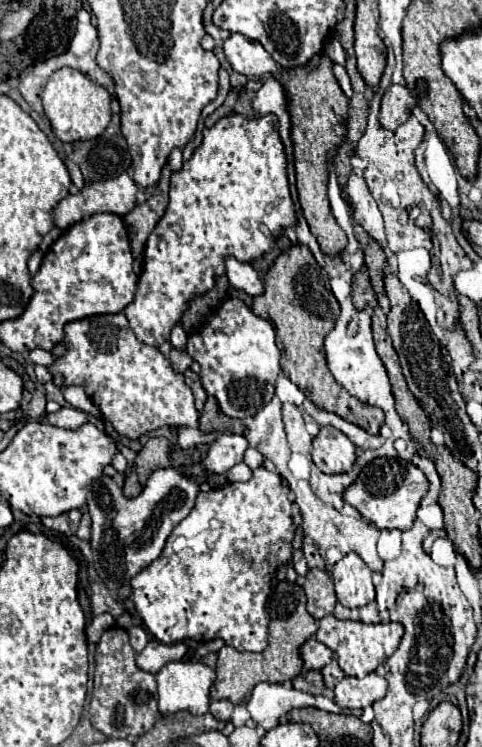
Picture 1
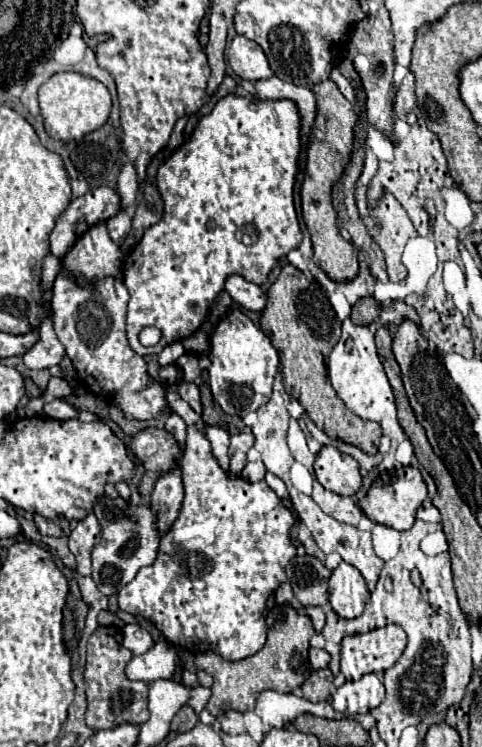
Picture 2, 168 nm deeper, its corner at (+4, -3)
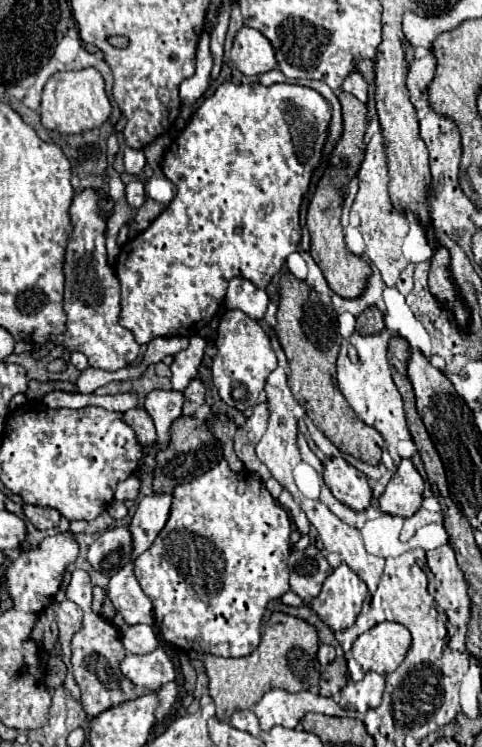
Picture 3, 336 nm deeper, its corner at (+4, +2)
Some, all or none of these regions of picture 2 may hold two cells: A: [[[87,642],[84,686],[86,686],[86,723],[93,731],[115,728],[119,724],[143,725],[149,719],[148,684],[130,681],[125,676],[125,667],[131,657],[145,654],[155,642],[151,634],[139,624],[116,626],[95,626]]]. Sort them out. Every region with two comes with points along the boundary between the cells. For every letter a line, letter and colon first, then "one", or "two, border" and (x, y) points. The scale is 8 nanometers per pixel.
A: two, border (121, 628), (122, 645), (133, 655)

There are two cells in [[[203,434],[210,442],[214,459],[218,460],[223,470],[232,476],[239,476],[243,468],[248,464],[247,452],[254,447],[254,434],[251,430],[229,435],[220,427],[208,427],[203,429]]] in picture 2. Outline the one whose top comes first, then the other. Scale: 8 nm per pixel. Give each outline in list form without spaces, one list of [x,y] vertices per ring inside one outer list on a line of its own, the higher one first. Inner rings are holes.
[[[208,427],[203,429],[203,434],[210,442],[214,459],[218,460],[218,464],[226,471],[230,471],[230,458],[228,449],[230,445],[230,435],[228,432],[220,427]]]
[[[251,430],[230,435],[228,455],[230,458],[230,475],[239,476],[248,464],[247,452],[254,447],[254,434]]]

